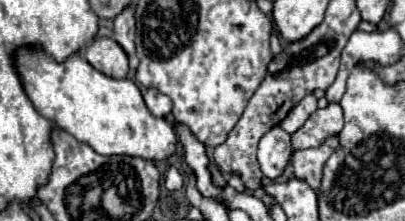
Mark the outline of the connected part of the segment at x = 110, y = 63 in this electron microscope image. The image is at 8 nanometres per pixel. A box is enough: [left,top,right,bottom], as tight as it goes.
[86,37,128,79]

